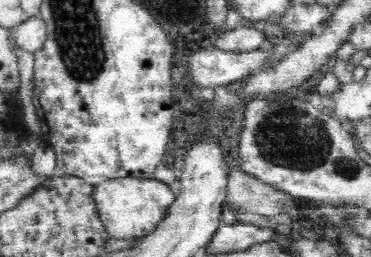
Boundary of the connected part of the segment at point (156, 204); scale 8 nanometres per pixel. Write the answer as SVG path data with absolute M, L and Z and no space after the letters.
M130 176L107 178L95 185L94 198L99 216L107 226L107 232L115 239L145 237L155 231L159 223L165 219L169 206L177 199L173 189L159 179L139 179Z

